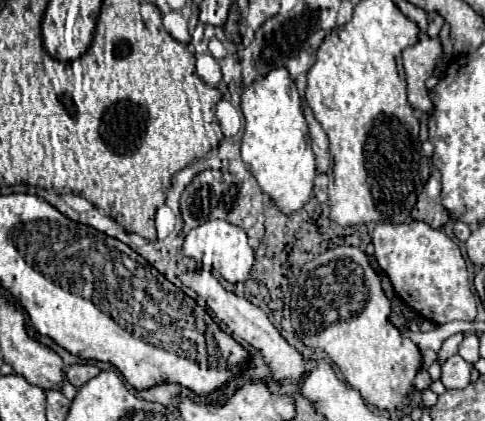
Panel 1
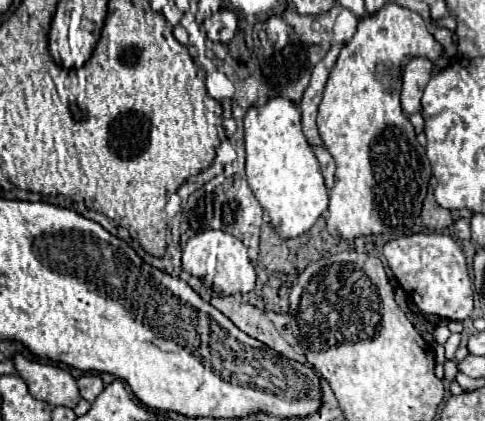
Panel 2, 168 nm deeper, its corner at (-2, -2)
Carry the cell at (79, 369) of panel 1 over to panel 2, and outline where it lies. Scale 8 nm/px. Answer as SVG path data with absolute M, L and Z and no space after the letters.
M91 374L91 376L81 376L81 378L77 380L77 386L79 386L79 390L81 390L81 396L83 396L87 402L93 402L93 400L101 394L101 390L105 388L103 380L101 380L99 376L95 376L95 374Z

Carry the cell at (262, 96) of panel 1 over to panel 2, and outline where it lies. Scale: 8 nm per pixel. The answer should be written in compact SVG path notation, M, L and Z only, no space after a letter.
M273 98L261 108L245 114L247 182L271 218L271 226L283 238L297 238L313 228L329 206L329 192L319 170L319 162L301 130L301 114L287 98Z

